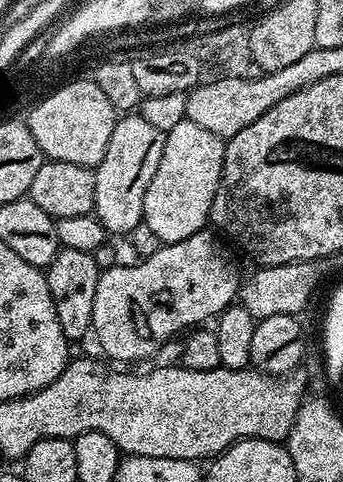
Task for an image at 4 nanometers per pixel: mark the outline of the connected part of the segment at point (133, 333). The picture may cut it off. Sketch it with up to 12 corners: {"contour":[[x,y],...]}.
{"contour":[[205,229],[101,270],[92,331],[120,363],[215,320],[241,280]]}

